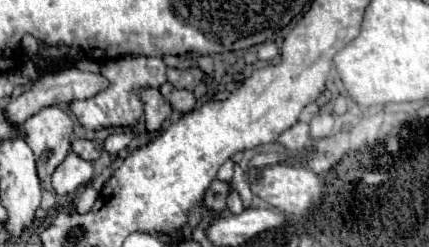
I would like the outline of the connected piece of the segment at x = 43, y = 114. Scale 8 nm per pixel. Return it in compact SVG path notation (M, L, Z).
M57 105L43 107L25 121L25 141L35 153L37 173L41 179L49 177L71 151L73 127L75 121L71 111Z

